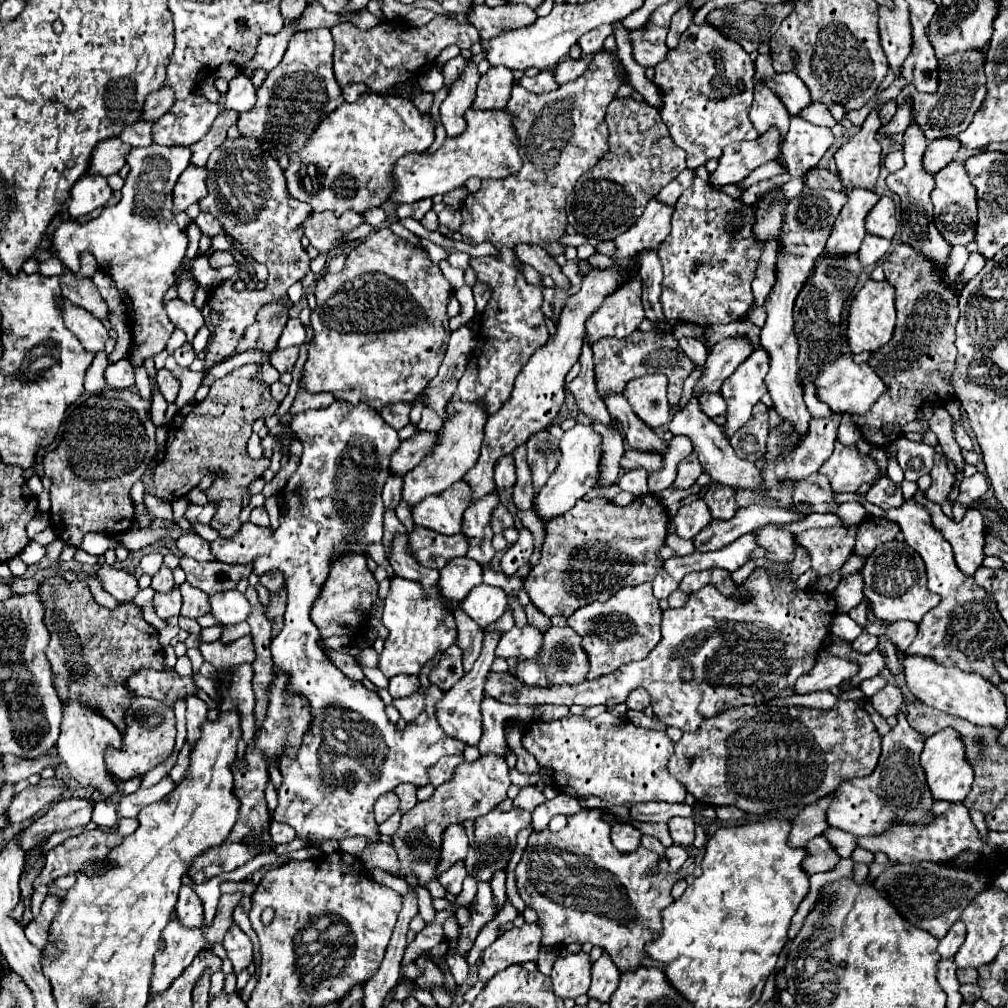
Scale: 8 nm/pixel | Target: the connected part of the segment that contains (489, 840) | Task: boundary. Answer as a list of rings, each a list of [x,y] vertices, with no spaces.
[[[512,808],[510,812],[500,812],[500,810],[492,810],[482,818],[476,818],[474,826],[476,826],[476,846],[470,848],[468,856],[466,856],[466,870],[474,868],[478,880],[490,880],[492,874],[500,868],[506,868],[514,848],[516,848],[516,836],[520,830],[528,828],[532,824],[532,814],[528,810],[522,808]]]

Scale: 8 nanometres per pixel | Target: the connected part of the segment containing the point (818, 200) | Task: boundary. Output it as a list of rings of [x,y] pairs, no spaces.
[[[804,188],[800,196],[788,202],[786,206],[786,220],[782,226],[782,248],[788,256],[780,258],[778,262],[778,276],[776,276],[776,286],[774,292],[766,298],[766,324],[760,334],[760,344],[766,348],[770,354],[770,372],[766,374],[766,386],[768,392],[774,400],[774,408],[784,420],[790,420],[800,434],[808,432],[808,422],[810,422],[810,412],[802,400],[802,388],[798,384],[798,342],[794,336],[794,320],[792,320],[792,306],[794,300],[804,286],[806,278],[810,276],[814,268],[816,256],[824,252],[826,240],[830,236],[830,230],[834,226],[834,220],[840,212],[840,208],[846,204],[846,194],[844,192],[832,192],[832,190],[812,190]]]

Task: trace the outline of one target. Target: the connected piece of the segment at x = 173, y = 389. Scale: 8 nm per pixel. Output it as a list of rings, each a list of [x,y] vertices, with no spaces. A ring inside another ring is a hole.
[[[166,368],[158,370],[156,380],[158,380],[158,386],[160,386],[166,402],[174,402],[176,400],[176,394],[180,390],[180,380],[170,370],[166,370]]]

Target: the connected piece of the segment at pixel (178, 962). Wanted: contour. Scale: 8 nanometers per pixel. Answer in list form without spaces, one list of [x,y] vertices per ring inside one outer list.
[[[170,920],[162,932],[164,950],[154,958],[154,978],[152,978],[152,994],[166,990],[172,980],[176,980],[182,970],[194,960],[194,956],[206,948],[206,938],[202,934],[204,926],[190,930],[182,926],[178,920]]]

